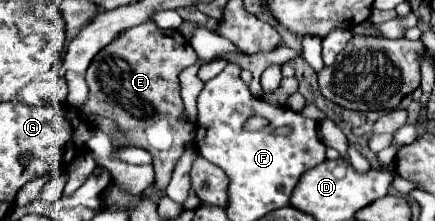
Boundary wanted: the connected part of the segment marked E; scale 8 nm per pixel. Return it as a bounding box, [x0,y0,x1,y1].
[79,21,195,191]

